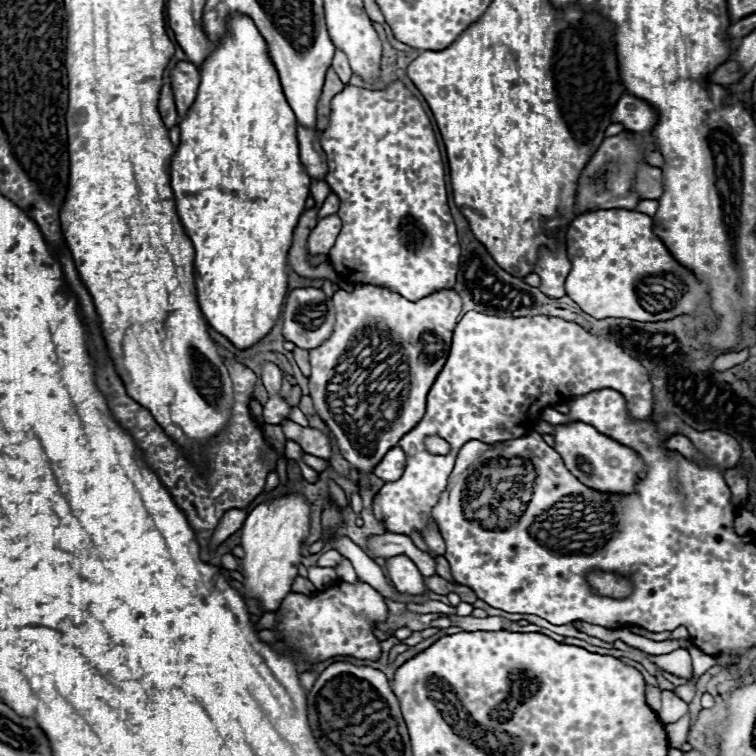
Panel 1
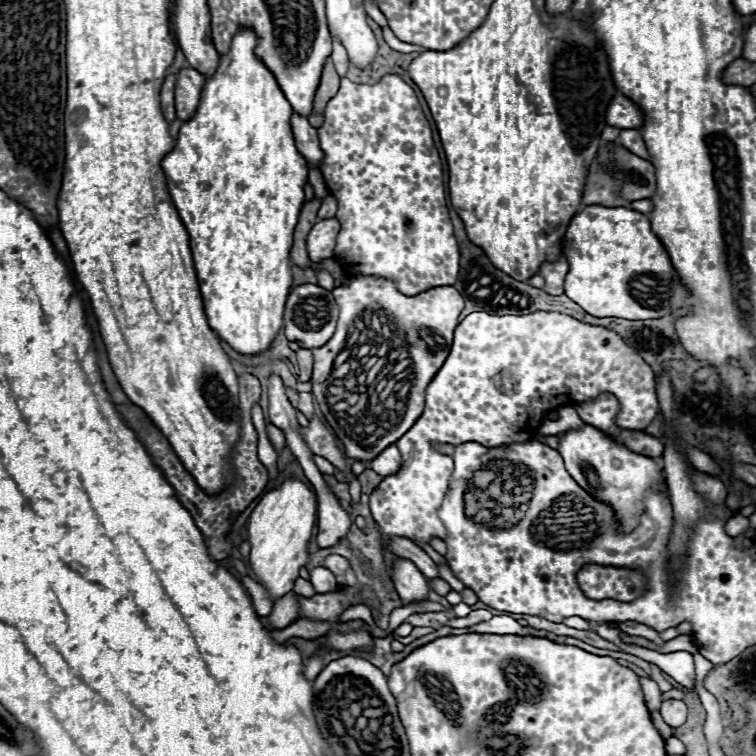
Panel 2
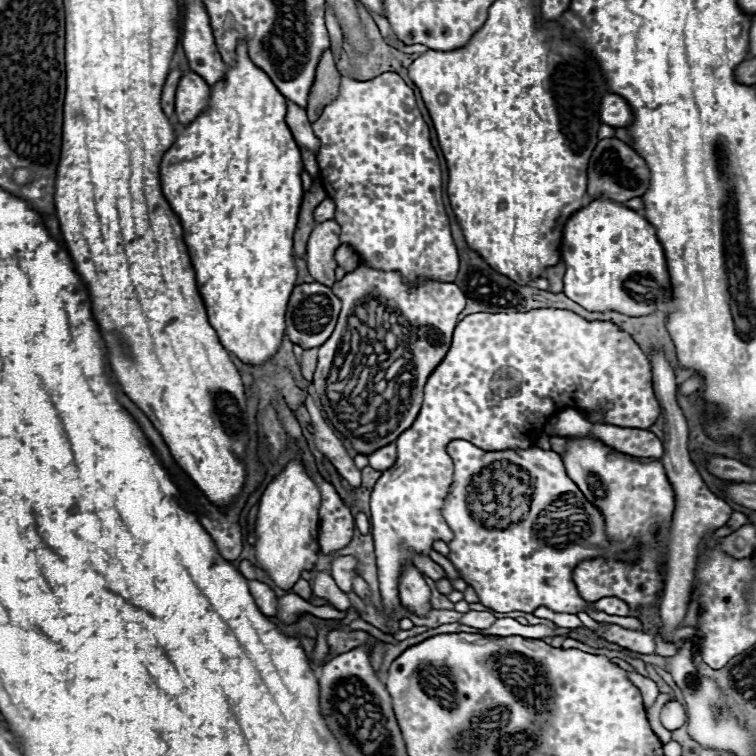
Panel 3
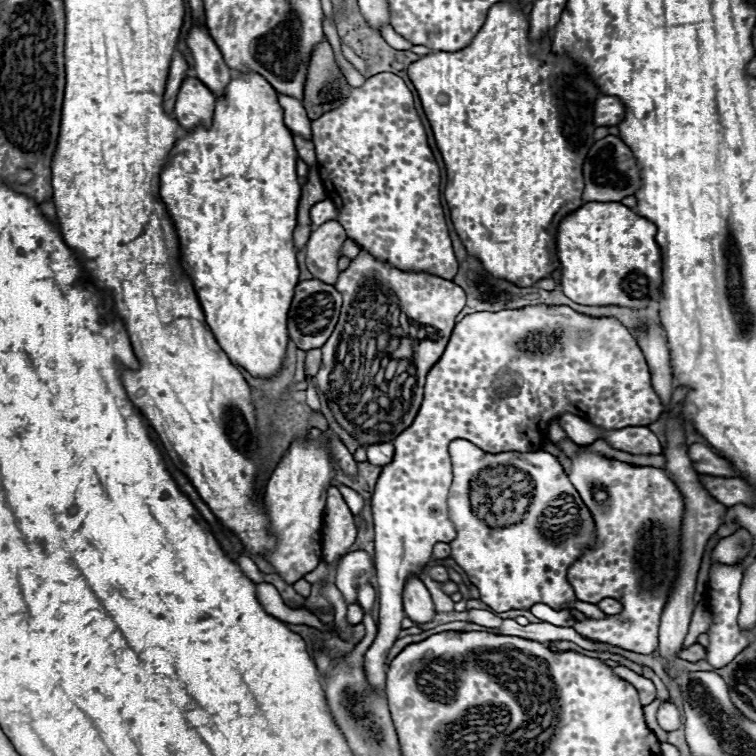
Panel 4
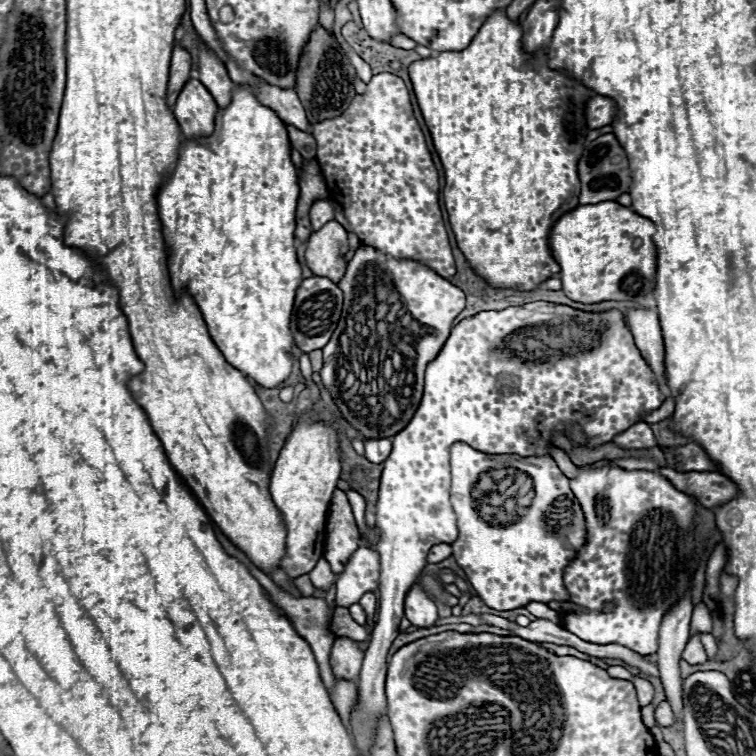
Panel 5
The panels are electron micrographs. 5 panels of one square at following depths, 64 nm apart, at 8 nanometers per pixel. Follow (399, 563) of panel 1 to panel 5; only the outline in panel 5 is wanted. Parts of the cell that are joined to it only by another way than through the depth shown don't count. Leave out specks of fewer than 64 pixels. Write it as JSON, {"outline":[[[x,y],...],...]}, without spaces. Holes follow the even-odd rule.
{"outline":[[[414,584],[408,590],[404,610],[406,610],[406,618],[418,628],[430,628],[438,620],[436,604],[426,596],[426,592],[418,584]]]}

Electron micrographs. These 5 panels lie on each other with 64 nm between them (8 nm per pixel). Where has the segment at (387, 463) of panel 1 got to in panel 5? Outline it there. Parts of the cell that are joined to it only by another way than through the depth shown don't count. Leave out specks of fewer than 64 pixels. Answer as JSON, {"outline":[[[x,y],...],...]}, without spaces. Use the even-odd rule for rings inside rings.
{"outline":[[[380,438],[380,440],[366,440],[366,458],[372,464],[380,464],[390,456],[392,450],[392,442],[388,438]]]}

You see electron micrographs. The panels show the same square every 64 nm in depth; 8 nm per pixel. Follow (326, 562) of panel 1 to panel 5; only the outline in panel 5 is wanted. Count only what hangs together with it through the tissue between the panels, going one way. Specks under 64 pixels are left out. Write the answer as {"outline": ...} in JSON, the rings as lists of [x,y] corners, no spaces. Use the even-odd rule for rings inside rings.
{"outline":[[[358,548],[344,564],[344,572],[336,576],[336,604],[350,606],[356,604],[364,592],[378,590],[378,576],[378,552],[370,548]]]}

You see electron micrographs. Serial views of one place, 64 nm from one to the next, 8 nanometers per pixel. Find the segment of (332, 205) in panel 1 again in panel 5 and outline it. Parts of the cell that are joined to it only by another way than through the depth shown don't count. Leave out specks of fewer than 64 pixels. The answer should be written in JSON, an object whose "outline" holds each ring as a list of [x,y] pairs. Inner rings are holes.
{"outline":[[[318,200],[310,208],[310,222],[312,230],[320,230],[326,222],[334,220],[334,206],[330,200]]]}

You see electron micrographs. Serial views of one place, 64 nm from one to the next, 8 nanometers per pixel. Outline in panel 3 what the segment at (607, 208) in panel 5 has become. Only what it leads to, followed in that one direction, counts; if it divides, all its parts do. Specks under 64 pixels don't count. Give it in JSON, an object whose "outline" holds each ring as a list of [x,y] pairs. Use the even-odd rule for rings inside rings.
{"outline":[[[594,200],[574,212],[564,226],[562,260],[566,262],[564,294],[590,312],[620,312],[638,318],[672,306],[670,274],[656,230],[642,214],[626,206]]]}

